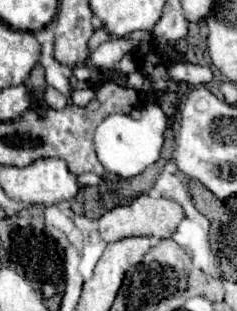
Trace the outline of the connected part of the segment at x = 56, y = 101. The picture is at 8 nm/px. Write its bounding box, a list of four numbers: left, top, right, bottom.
[45,86,69,110]

